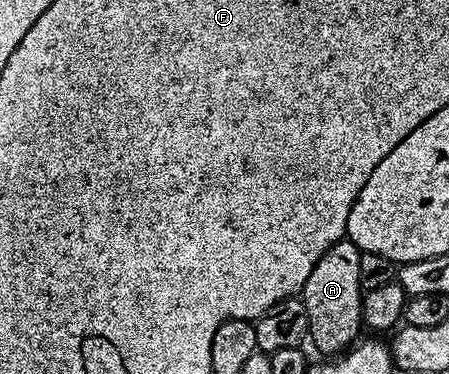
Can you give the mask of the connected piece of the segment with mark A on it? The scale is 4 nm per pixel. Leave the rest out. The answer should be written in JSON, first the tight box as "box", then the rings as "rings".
{"box":[300,239,363,355],"rings":[[[348,239],[337,241],[322,255],[319,263],[315,263],[315,271],[307,275],[307,283],[300,291],[301,302],[307,307],[309,341],[321,355],[340,355],[362,336],[363,290],[359,279],[361,254],[355,242]]]}

